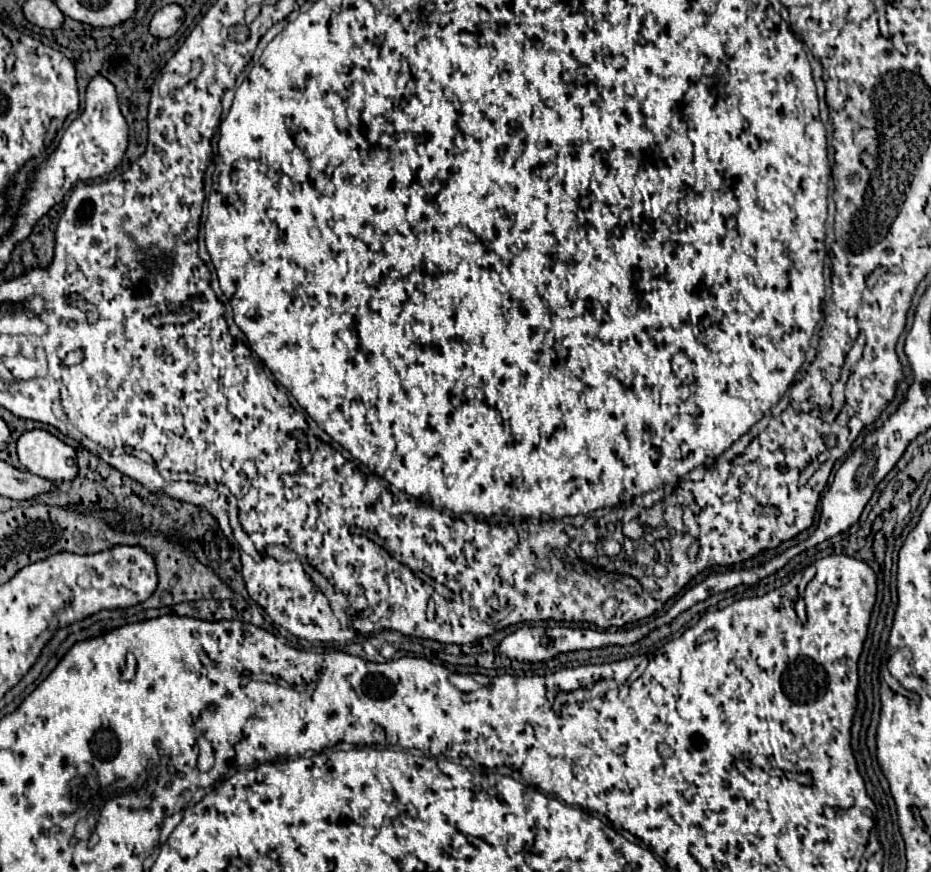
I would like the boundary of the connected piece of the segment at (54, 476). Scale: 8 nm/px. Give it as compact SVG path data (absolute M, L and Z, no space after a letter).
M43 429L27 431L17 443L19 461L27 471L51 481L73 481L77 477L77 455L67 443Z

